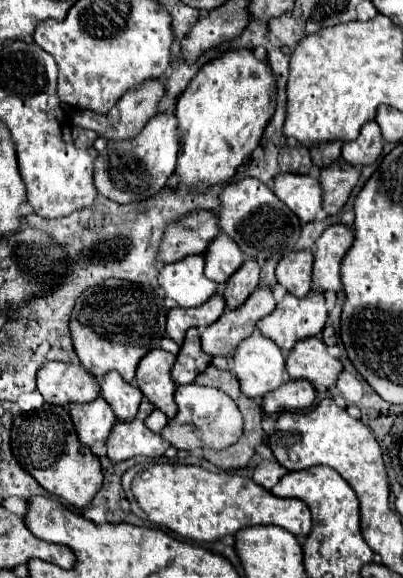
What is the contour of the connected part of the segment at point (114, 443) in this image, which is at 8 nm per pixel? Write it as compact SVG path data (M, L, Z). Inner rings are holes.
M143 400L135 420L117 422L107 438L107 456L113 462L121 462L133 456L149 456L159 458L165 454L169 444L155 432L145 426L145 418L153 412L153 404Z

